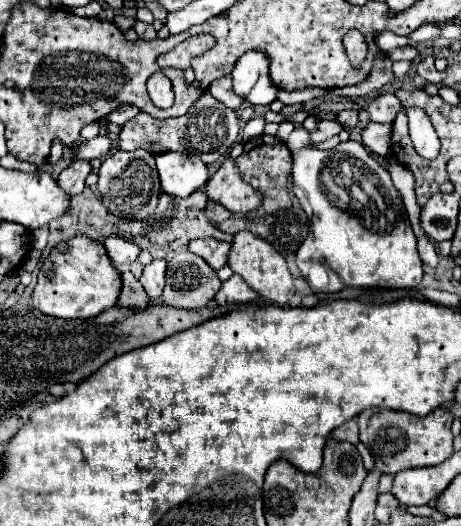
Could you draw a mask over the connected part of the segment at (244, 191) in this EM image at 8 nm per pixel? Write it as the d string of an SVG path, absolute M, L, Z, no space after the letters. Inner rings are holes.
M227 158L221 168L205 184L209 200L223 204L231 212L253 212L261 206L261 194L245 184L235 168L235 162Z

